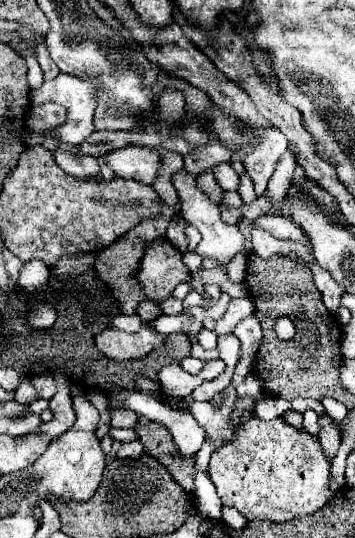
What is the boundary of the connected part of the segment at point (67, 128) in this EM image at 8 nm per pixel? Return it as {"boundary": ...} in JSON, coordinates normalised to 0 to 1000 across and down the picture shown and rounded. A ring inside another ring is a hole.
{"boundary":[[[169,134],[152,149],[130,149],[113,164],[90,165],[82,175],[82,184],[93,197],[152,190],[186,201],[186,227],[169,238],[158,238],[158,249],[169,253],[175,264],[225,268],[248,249],[265,245],[259,216],[265,216],[265,204],[276,197],[276,167],[270,167],[270,156],[254,145],[231,145],[231,141],[208,141],[208,138]]]}

